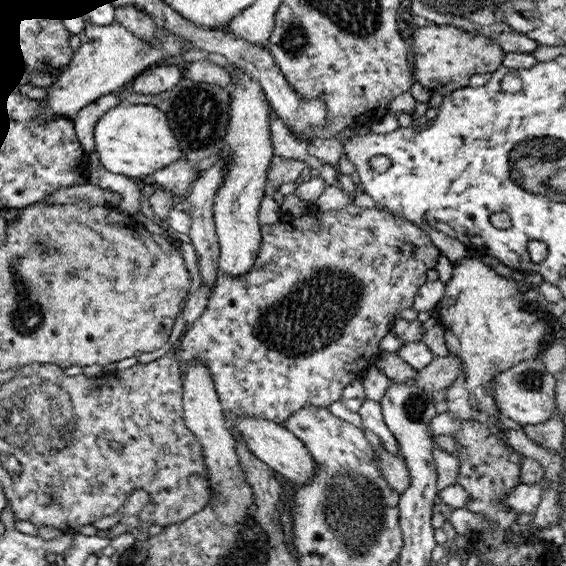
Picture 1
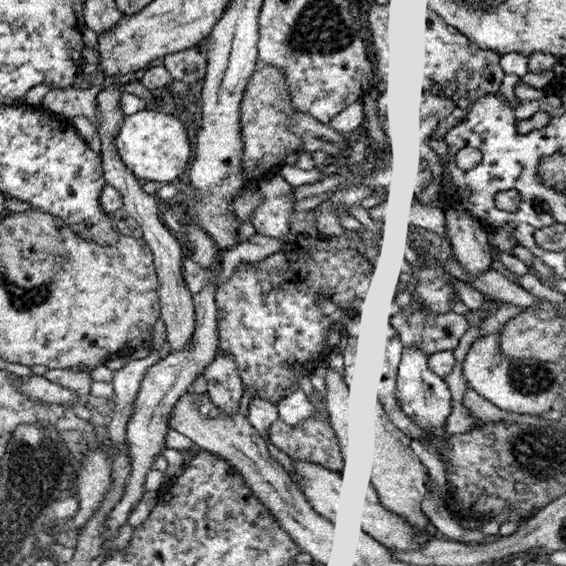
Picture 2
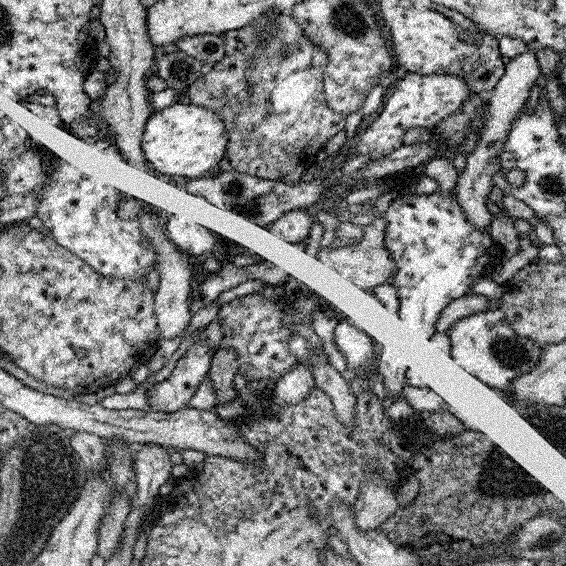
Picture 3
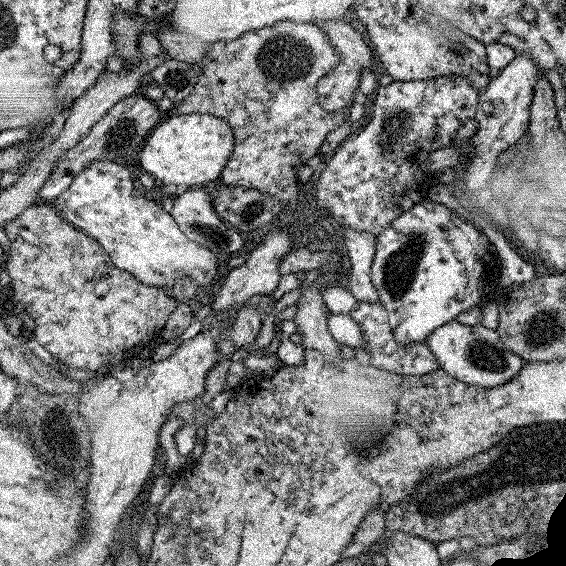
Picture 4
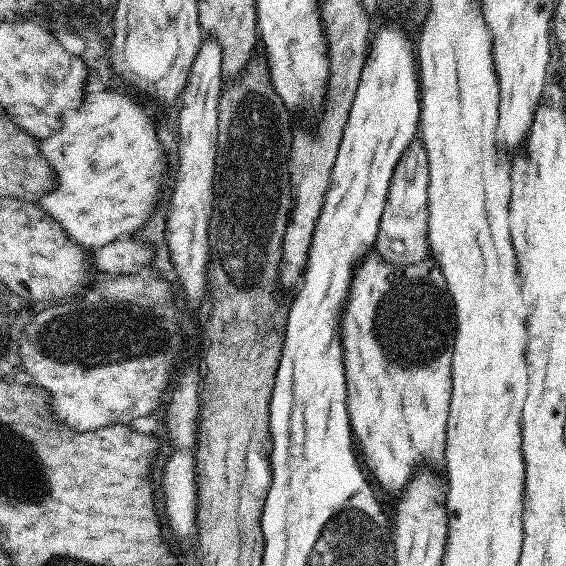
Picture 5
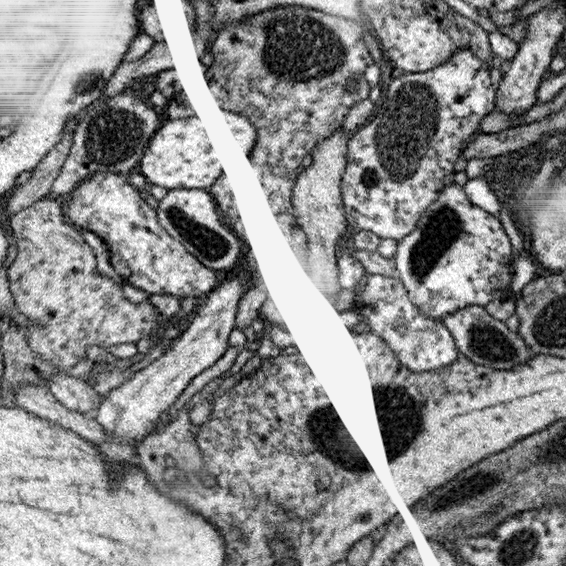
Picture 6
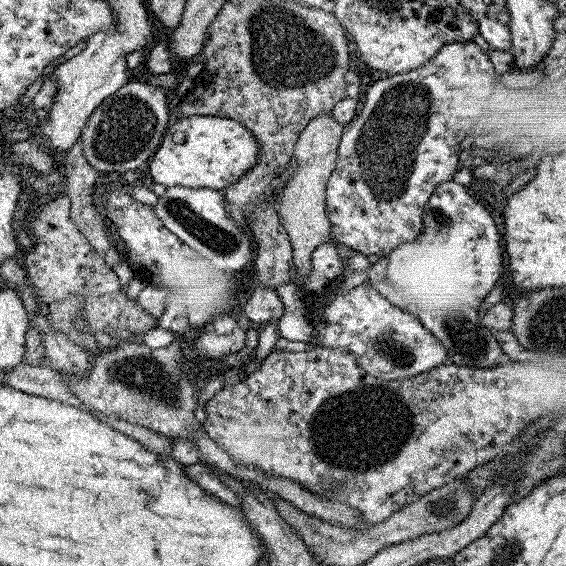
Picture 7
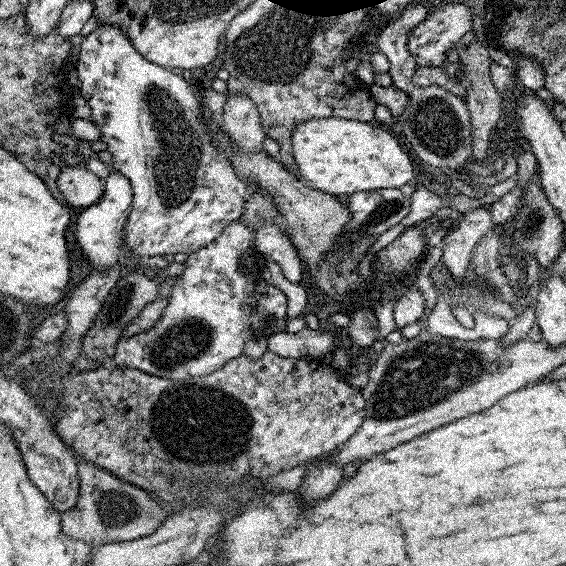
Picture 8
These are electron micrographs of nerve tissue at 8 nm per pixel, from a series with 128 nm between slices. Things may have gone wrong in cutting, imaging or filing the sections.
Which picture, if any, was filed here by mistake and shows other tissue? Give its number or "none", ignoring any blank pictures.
5

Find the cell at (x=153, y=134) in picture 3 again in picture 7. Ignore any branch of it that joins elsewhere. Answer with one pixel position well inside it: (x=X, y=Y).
(x=205, y=152)

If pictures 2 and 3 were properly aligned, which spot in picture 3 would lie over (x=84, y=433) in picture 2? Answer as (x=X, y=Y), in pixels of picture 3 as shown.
(x=92, y=451)

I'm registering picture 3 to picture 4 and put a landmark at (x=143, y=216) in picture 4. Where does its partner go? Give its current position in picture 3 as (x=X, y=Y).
(x=135, y=228)

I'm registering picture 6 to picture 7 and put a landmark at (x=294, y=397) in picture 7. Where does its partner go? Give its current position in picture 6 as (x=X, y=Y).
(x=281, y=402)

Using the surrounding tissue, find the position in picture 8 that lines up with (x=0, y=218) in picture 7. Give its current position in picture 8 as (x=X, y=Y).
(x=565, y=218)

